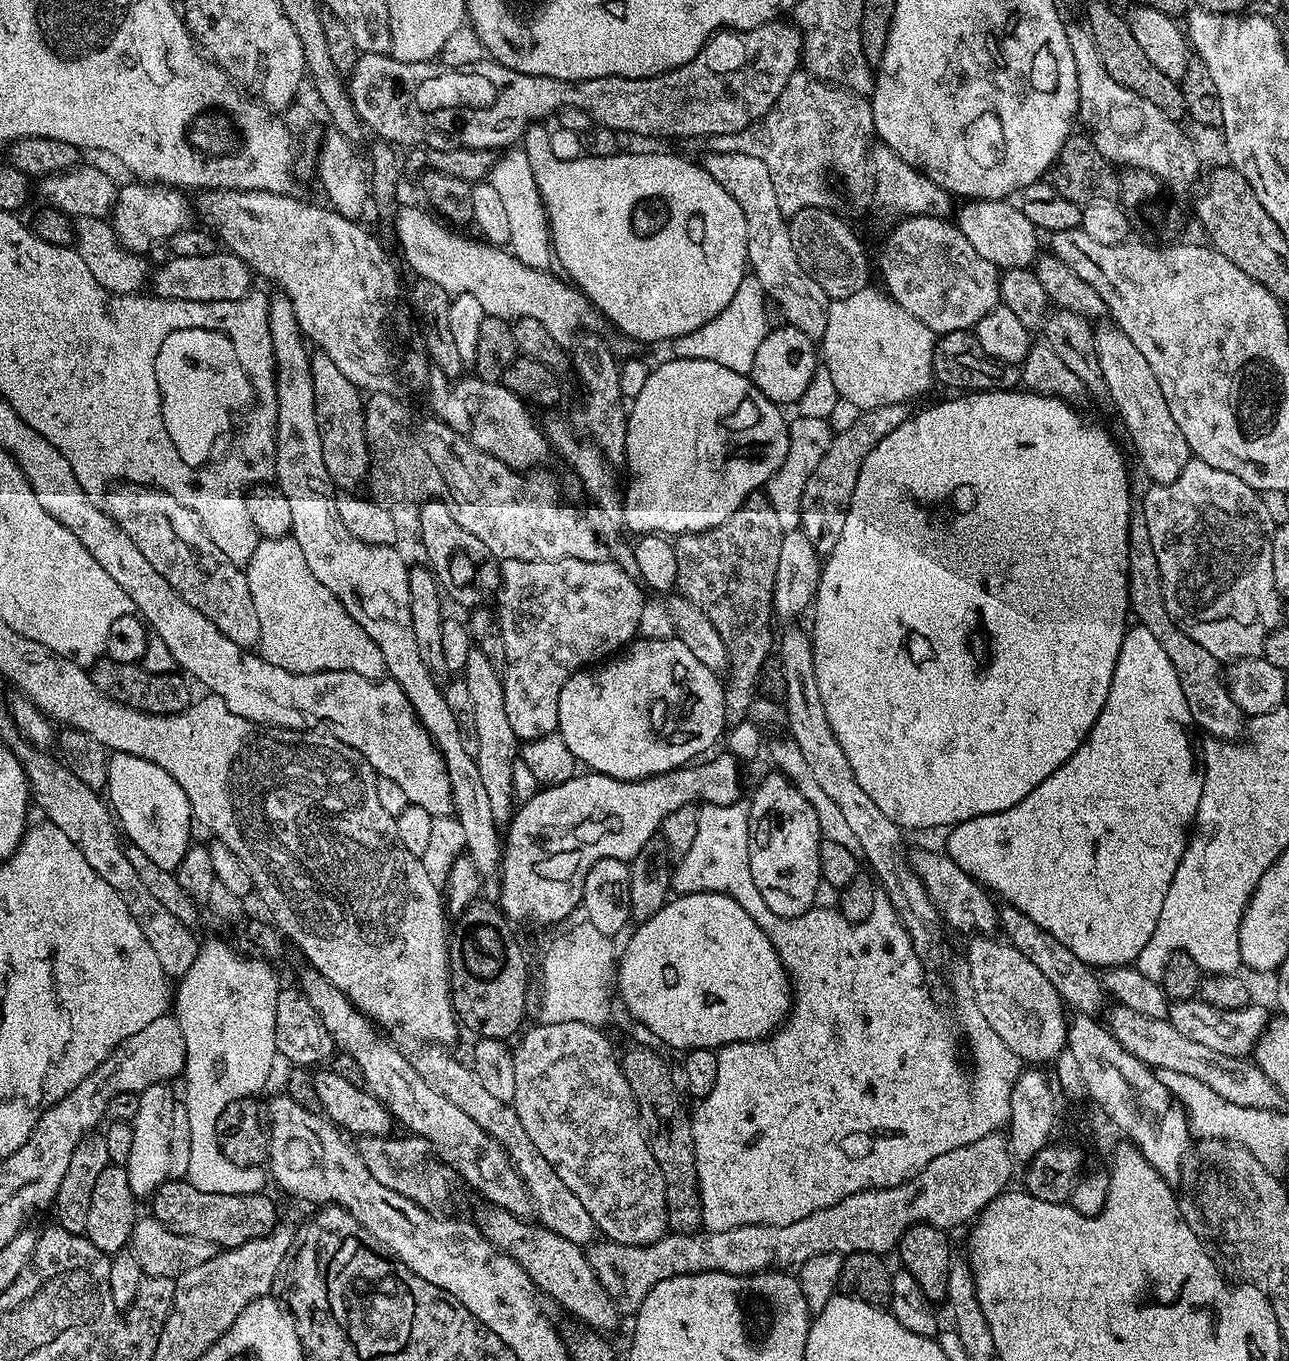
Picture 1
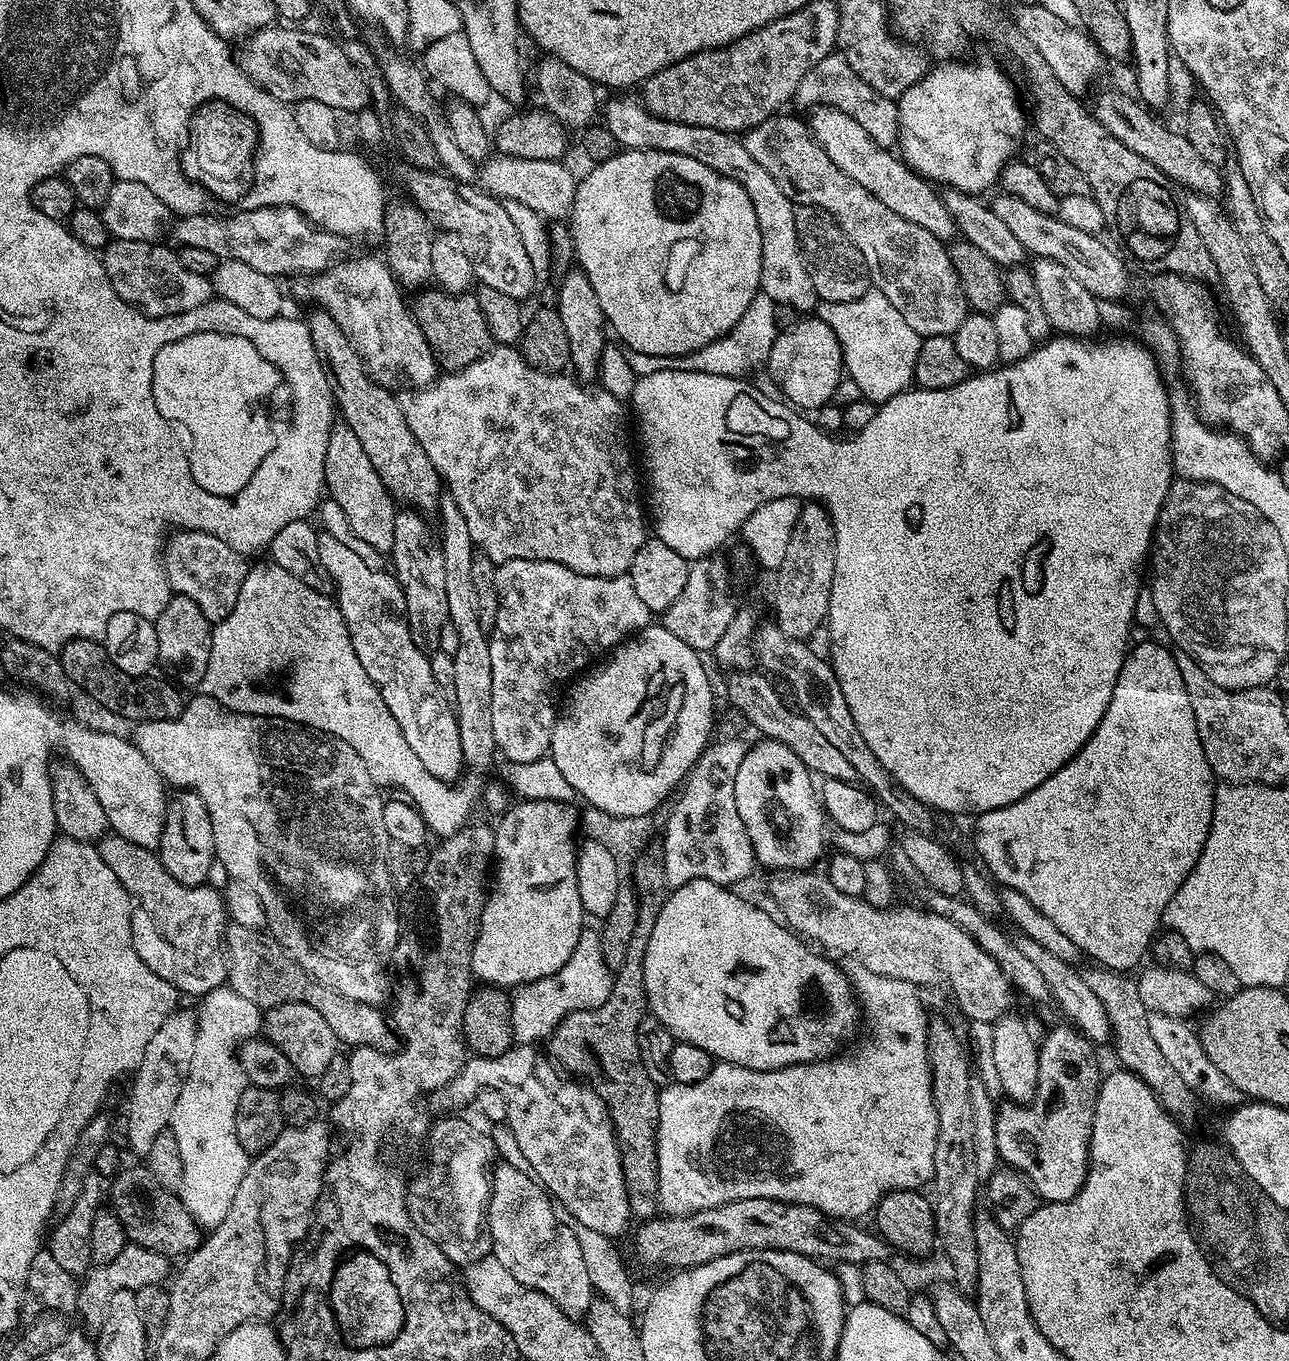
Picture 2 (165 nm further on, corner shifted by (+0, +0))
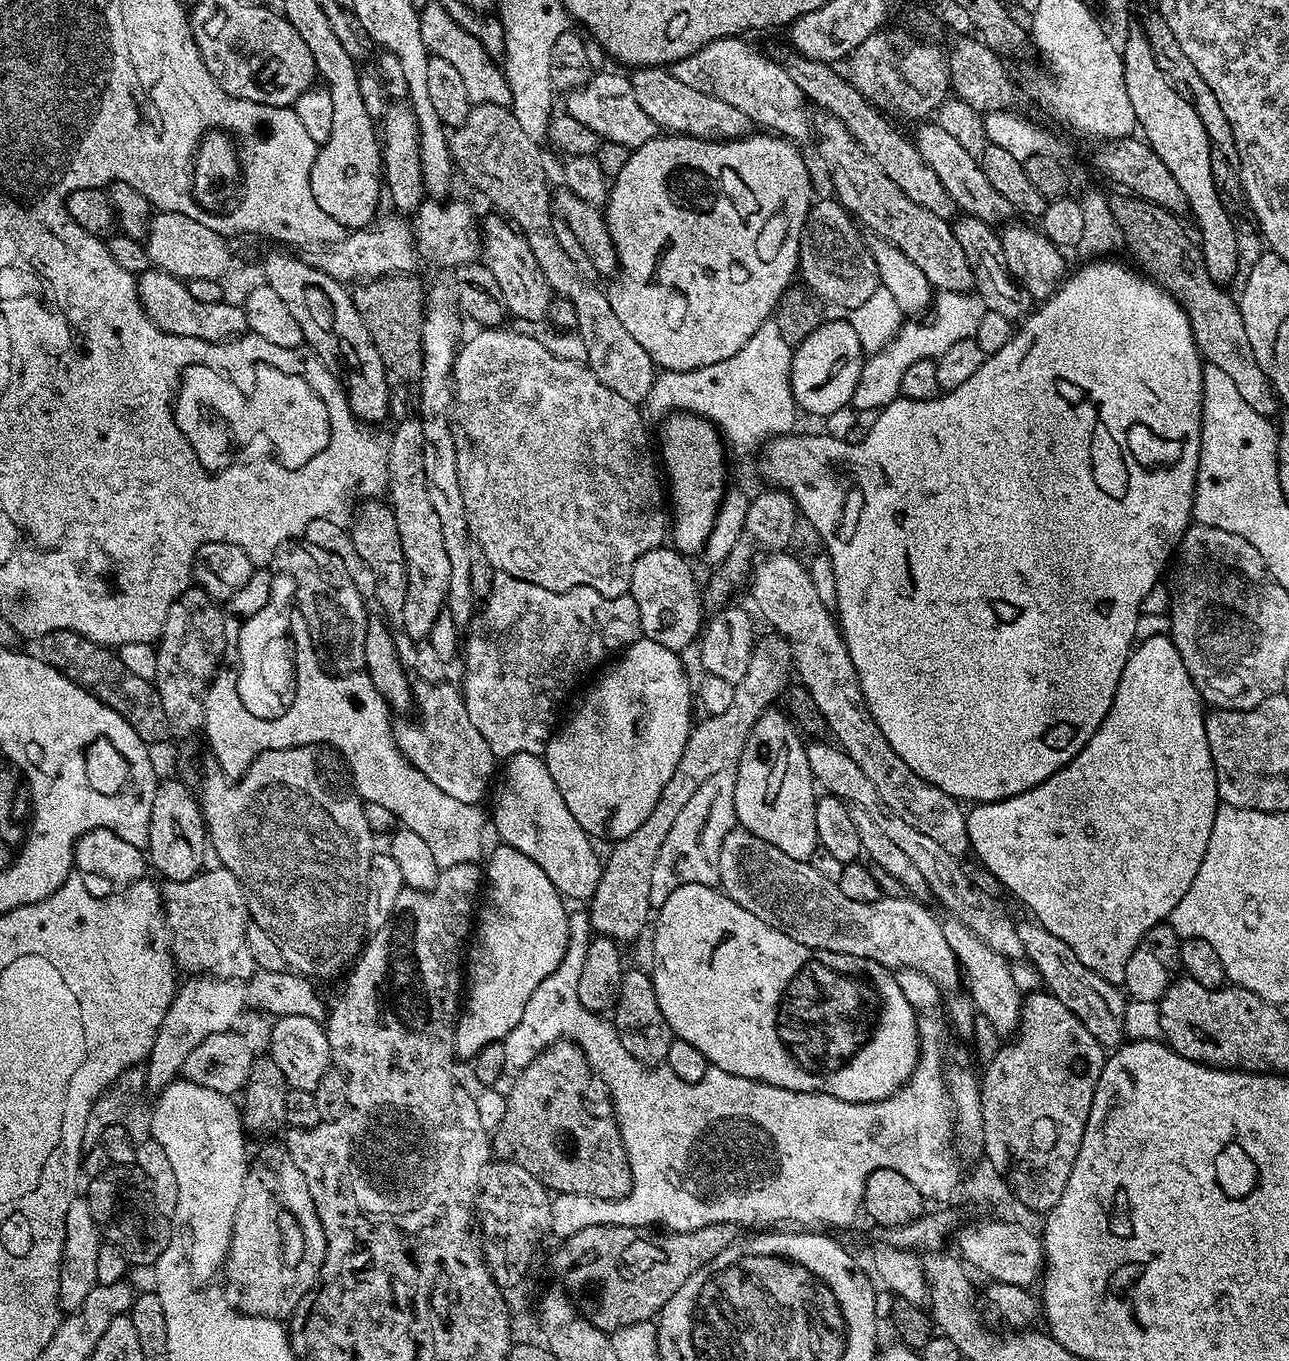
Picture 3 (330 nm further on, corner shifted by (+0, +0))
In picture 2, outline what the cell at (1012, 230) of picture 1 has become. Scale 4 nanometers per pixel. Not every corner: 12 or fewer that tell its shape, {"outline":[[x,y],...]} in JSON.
{"outline":[[823,106],[812,134],[842,174],[898,218],[957,239],[943,195],[850,114]]}

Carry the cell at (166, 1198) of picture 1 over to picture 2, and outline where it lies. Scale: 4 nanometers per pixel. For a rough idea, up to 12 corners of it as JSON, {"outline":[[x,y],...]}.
{"outline":[[146,1166],[121,1167],[111,1211],[131,1243],[169,1258],[201,1225]]}

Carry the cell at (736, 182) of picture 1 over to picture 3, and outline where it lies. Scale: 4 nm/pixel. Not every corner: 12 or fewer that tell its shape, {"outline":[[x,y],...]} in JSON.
{"outline":[[598,71],[567,93],[567,115],[633,149],[658,126],[627,75]]}

